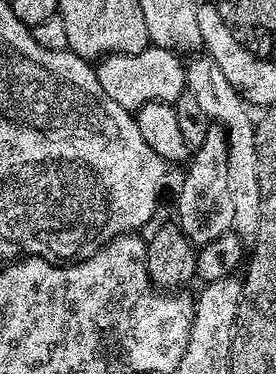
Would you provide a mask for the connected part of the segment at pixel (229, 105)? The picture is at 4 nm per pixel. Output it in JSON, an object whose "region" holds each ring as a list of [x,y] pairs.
{"region":[[[209,55],[195,56],[191,62],[188,61],[185,66],[185,86],[187,90],[194,93],[195,100],[201,106],[202,111],[206,113],[209,120],[216,122],[225,132],[228,141],[228,160],[226,161],[226,185],[230,189],[230,198],[234,201],[234,221],[233,228],[237,235],[245,241],[255,240],[258,233],[258,216],[260,207],[260,198],[258,194],[258,153],[256,141],[255,120],[252,119],[252,106],[246,102],[222,73],[218,63]]]}

